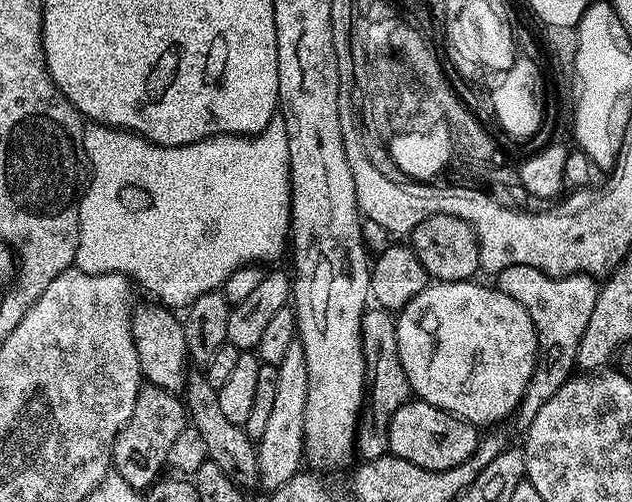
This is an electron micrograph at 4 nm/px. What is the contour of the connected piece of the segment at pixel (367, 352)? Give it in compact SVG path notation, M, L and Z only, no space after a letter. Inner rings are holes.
M377 305L371 306L362 318L362 355L366 359L366 373L368 376L368 402L360 416L358 433L356 436L356 451L363 460L379 459L381 455L390 450L388 435L392 417L411 398L410 382L404 373L404 365L400 365L400 353L398 352L398 337L396 329L398 324L395 316Z

